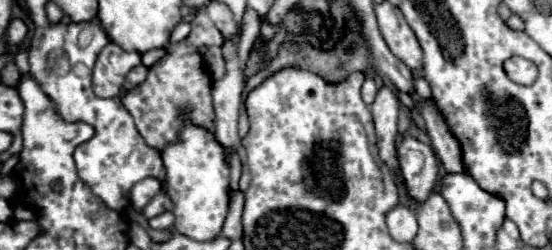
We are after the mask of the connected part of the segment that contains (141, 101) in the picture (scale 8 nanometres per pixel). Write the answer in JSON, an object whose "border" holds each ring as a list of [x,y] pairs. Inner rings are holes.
{"border":[[[192,33],[174,45],[168,45],[168,55],[164,59],[160,59],[154,67],[150,67],[150,73],[146,77],[146,81],[142,85],[138,85],[136,89],[132,89],[130,93],[126,93],[126,97],[122,99],[124,107],[132,113],[138,131],[142,133],[142,137],[146,139],[146,143],[150,147],[156,147],[158,151],[164,149],[164,145],[168,145],[170,141],[176,139],[176,133],[182,127],[182,117],[188,115],[188,119],[196,125],[204,125],[204,127],[214,127],[214,109],[212,109],[212,77],[208,75],[206,67],[204,67],[204,59],[200,57],[198,49],[204,47],[200,45],[200,37],[192,37]]]}

